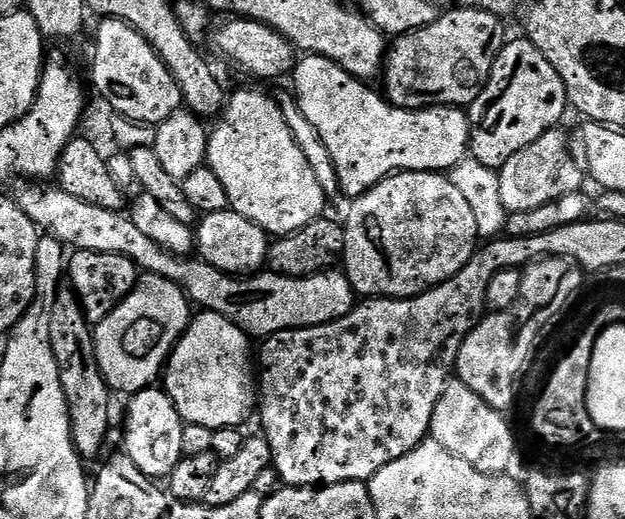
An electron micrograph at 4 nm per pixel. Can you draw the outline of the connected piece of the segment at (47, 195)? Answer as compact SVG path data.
M39 183L24 185L27 186L17 193L20 207L40 230L55 236L64 246L74 247L76 250L93 249L106 253L124 253L126 257L134 259L140 270L147 272L148 269L148 274L175 282L196 306L218 307L256 338L259 336L259 339L266 339L278 329L295 329L301 325L320 325L326 321L336 321L357 304L357 294L346 272L324 271L310 273L308 277L287 277L283 273L260 271L236 279L234 276L220 273L205 260L196 259L191 255L182 257L163 249L153 239L149 239L149 235L145 235L141 227L134 225L130 216L122 212L85 203L66 193L62 187L42 189L39 186L42 184Z

